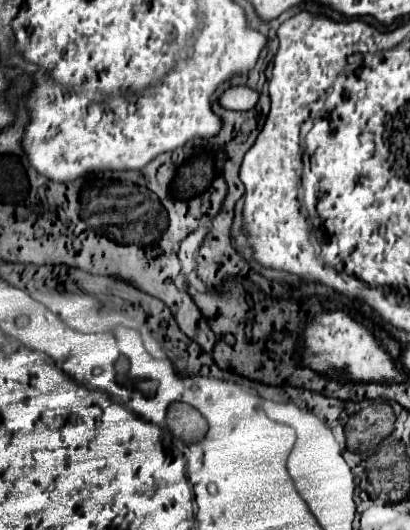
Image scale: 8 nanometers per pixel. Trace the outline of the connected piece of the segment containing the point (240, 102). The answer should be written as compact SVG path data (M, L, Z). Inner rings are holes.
M231 87L229 91L225 91L219 97L219 103L225 109L233 109L233 111L247 111L247 109L255 107L257 101L259 101L259 93L251 91L247 87Z

